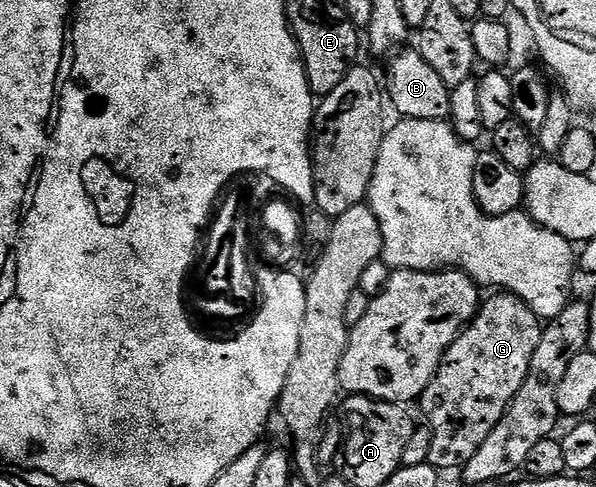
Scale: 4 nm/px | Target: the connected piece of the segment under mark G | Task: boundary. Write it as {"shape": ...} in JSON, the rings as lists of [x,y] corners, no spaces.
{"shape":[[[496,291],[492,298],[485,300],[476,310],[471,321],[450,343],[450,347],[442,355],[442,363],[426,391],[420,396],[418,408],[424,412],[423,420],[432,430],[430,455],[427,464],[433,465],[437,471],[444,469],[463,470],[466,462],[474,459],[478,447],[486,443],[486,435],[498,427],[498,419],[506,411],[508,404],[518,395],[518,387],[526,379],[526,371],[530,371],[530,359],[534,359],[534,350],[538,348],[538,339],[542,322],[530,311],[530,307],[522,299],[512,293]]]}

